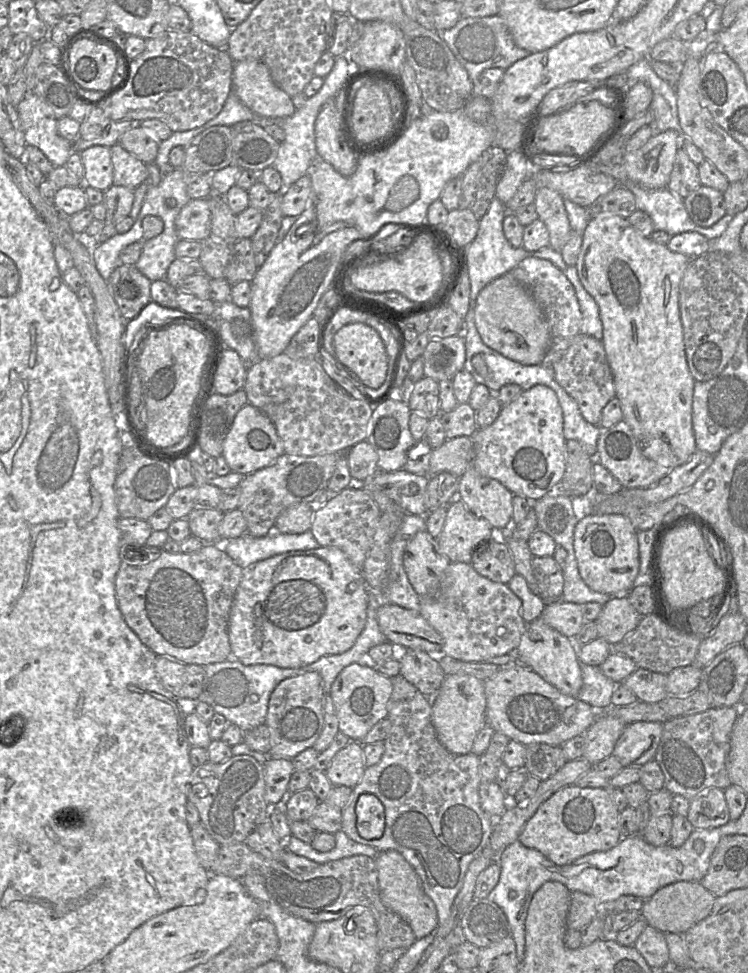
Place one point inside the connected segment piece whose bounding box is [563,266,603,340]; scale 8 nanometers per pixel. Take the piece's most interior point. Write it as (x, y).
(591, 324)

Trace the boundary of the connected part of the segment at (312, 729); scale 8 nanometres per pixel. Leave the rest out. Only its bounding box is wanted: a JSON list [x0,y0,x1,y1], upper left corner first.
[265,672,324,760]

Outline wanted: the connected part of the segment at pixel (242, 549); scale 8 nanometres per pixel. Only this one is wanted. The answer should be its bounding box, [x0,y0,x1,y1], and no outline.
[207,530,320,568]

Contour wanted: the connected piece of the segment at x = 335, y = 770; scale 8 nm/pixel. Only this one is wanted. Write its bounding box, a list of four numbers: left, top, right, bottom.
[325,741,364,788]

